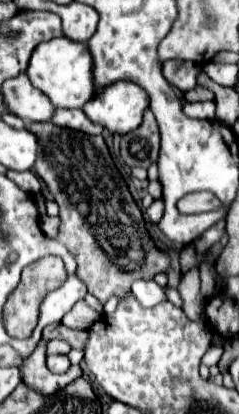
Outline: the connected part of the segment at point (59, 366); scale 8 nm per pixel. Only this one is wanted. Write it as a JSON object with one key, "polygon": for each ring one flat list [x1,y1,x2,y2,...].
{"polygon":[[67,355,47,357,47,367,49,367,49,371,53,371,53,373,65,373,65,371,69,369,69,359,67,359]]}

